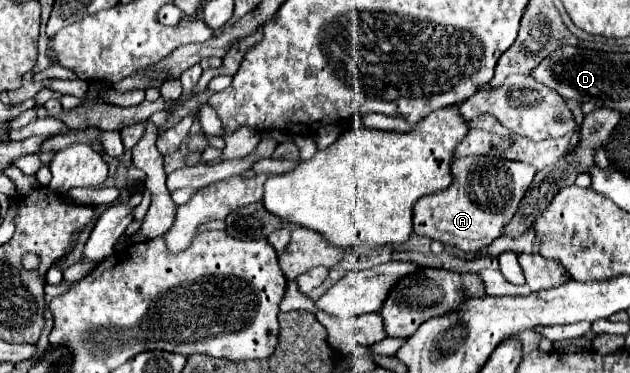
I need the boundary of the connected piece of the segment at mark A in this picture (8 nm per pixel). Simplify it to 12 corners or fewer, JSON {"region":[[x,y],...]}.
{"region":[[454,158],[414,232],[462,252],[502,236],[536,170]]}

